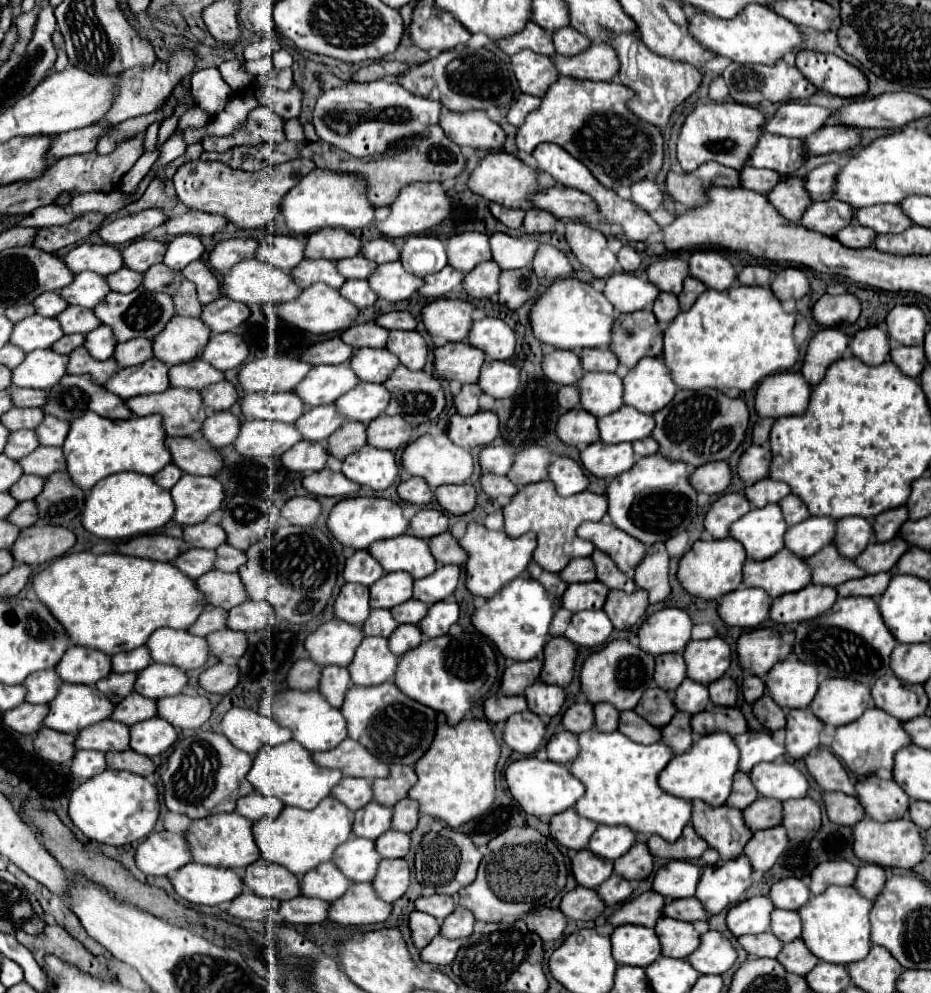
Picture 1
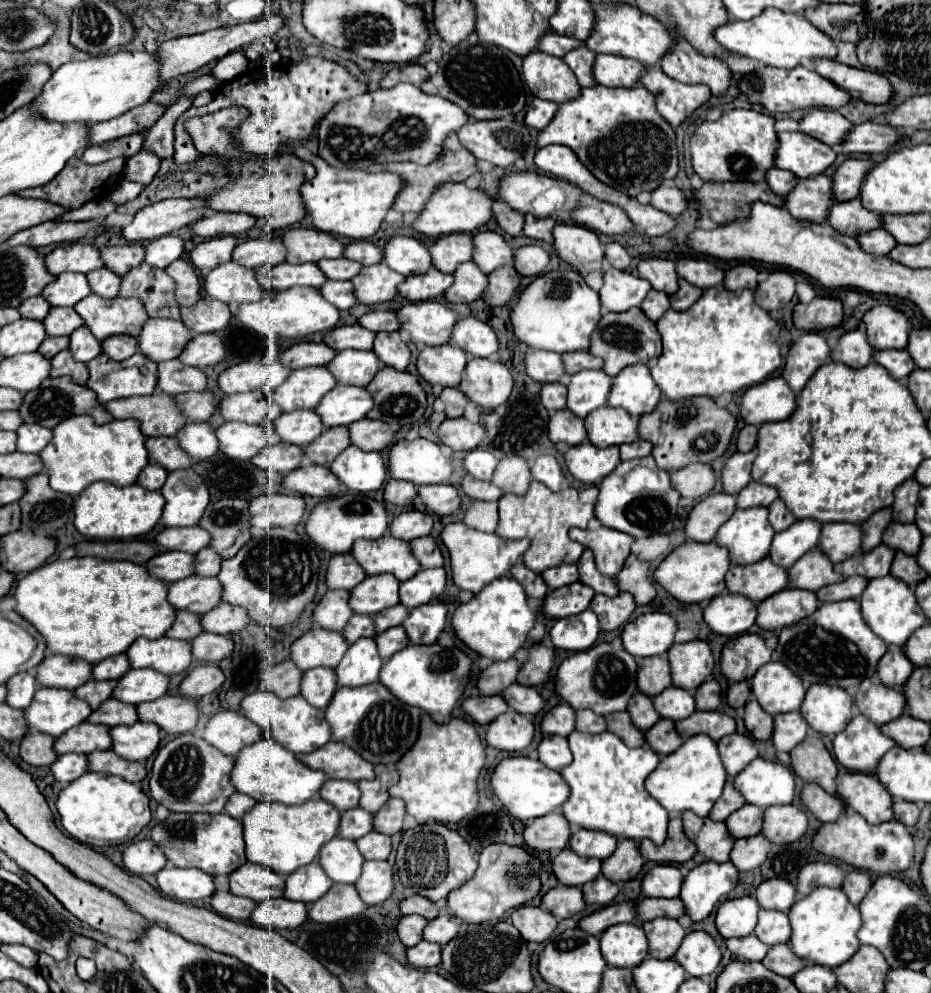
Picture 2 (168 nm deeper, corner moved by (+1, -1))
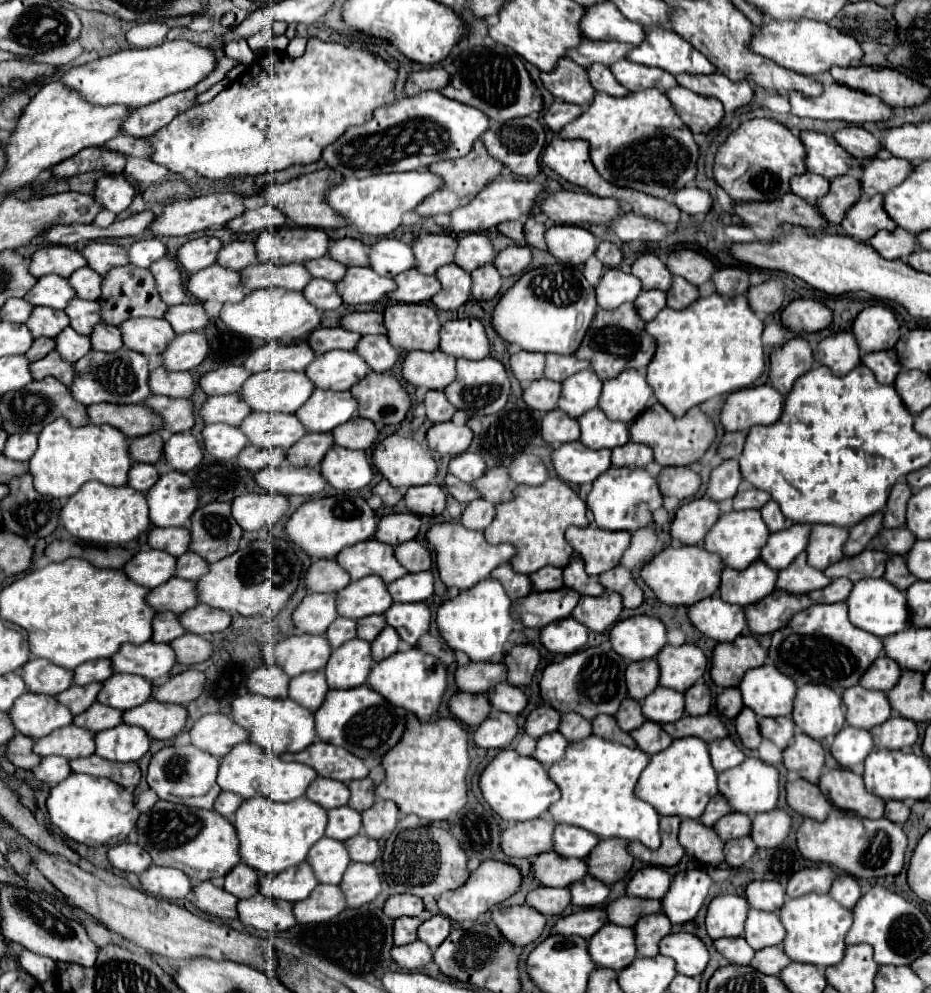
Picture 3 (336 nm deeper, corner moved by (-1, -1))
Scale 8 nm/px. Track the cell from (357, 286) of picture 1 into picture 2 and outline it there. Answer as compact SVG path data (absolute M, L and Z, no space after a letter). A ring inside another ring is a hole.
M326 281L320 287L320 293L324 293L324 297L328 297L328 301L332 301L332 305L336 305L340 311L350 309L356 303L354 287L350 281Z

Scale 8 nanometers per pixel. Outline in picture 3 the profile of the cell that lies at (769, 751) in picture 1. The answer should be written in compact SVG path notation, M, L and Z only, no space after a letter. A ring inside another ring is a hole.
M730 737L712 741L710 743L710 757L712 757L714 769L718 773L726 771L726 769L732 769L732 767L738 767L746 759L744 753L736 747L736 743Z

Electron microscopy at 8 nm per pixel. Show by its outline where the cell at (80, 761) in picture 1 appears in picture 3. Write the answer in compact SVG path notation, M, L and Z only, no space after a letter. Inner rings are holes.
M46 757L42 759L42 763L38 765L38 771L34 769L34 775L40 781L46 781L50 785L58 785L60 781L64 781L68 775L72 775L70 769L70 761L66 757Z

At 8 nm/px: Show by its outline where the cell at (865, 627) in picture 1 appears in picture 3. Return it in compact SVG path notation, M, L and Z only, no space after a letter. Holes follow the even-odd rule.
M832 603L810 605L802 613L796 613L786 627L778 629L772 635L770 659L782 673L794 679L798 687L816 683L826 685L842 695L844 689L858 685L866 669L874 663L876 657L880 657L882 649L882 639L850 623L846 603Z

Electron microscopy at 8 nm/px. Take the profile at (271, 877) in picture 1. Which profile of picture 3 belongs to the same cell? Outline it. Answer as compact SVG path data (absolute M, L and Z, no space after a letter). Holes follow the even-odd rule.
M240 863L224 877L224 889L238 899L254 897L256 893L260 893L260 873L250 865Z

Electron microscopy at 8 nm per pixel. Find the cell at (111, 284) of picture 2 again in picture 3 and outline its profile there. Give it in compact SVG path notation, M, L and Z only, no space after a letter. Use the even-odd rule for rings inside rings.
M82 267L82 269L74 271L70 277L70 283L74 285L78 297L92 299L92 301L102 295L102 281L104 281L104 277L90 267Z

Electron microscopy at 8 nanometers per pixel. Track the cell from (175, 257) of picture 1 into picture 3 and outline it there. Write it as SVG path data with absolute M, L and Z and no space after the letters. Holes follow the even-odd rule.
M148 237L148 239L140 239L136 241L130 251L130 263L138 265L138 267L150 267L154 261L162 259L168 255L166 245L158 239L158 237Z

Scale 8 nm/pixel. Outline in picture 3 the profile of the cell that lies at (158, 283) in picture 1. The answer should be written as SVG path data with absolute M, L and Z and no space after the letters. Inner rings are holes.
M124 265L124 267L114 267L102 281L102 297L98 299L102 305L102 319L108 325L118 325L126 319L132 317L164 317L168 311L168 305L160 299L156 281L150 275L148 269Z

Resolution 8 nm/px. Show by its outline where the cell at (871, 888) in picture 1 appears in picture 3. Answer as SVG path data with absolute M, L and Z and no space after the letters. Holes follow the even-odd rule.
M846 873L840 875L830 889L830 897L834 897L840 905L846 905L846 909L854 909L854 905L862 897L858 879L852 875L846 875Z

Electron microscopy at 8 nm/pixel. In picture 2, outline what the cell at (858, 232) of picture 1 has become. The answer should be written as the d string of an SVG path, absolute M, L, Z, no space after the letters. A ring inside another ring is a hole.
M874 229L858 237L858 243L866 253L888 255L896 247L896 239L886 229Z

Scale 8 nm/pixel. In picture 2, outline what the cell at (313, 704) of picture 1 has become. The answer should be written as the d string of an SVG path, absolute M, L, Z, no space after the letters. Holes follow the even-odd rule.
M254 691L242 699L240 711L250 721L260 725L260 729L268 737L272 737L274 741L278 741L280 745L284 745L284 749L288 749L292 753L312 753L316 749L324 747L332 739L330 727L324 717L324 709L312 707L302 695L296 695L290 699L280 699L268 691Z

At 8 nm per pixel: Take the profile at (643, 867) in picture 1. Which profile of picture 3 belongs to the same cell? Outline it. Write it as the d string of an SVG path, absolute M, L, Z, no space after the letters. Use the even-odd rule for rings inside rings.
M604 839L596 845L594 853L586 859L588 873L606 885L622 881L632 869L634 857L630 857L628 841L624 839Z

